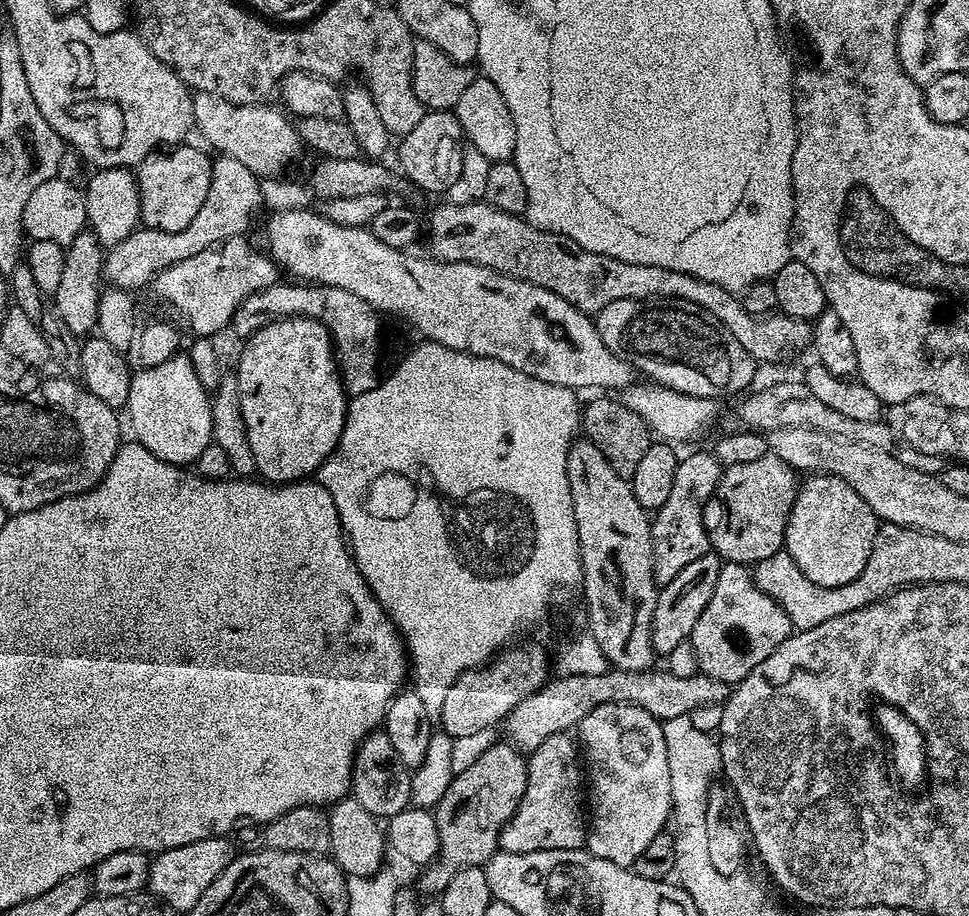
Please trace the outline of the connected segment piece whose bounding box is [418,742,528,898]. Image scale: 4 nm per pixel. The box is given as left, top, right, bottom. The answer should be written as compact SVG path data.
M507 742L492 744L477 760L472 760L464 769L453 775L450 786L446 786L446 794L435 806L434 815L437 822L438 846L440 852L435 860L419 874L418 888L425 897L436 898L450 886L450 878L463 868L483 868L500 847L500 831L510 822L514 810L518 810L518 802L522 802L522 794L526 794L526 774L528 761L525 753Z

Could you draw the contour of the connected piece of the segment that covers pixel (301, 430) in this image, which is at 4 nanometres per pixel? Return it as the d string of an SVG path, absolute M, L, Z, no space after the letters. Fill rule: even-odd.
M286 316L272 318L261 324L258 331L247 337L243 344L244 349L240 352L240 361L236 364L234 375L242 394L242 418L246 418L246 438L250 438L250 450L256 463L257 473L273 486L277 484L295 484L311 477L313 474L319 473L320 467L324 465L326 458L332 454L332 451L338 446L338 442L342 438L344 419L348 413L349 397L344 390L344 381L340 378L336 354L332 347L332 335L316 320L311 320L305 316Z

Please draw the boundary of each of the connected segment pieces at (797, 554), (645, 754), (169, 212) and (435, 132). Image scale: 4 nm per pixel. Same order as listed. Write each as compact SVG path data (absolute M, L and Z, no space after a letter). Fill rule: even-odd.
M812 474L799 485L784 531L783 551L794 558L798 570L818 586L837 588L854 582L870 559L878 521L874 510L842 478Z
M603 704L598 706L598 710L590 710L590 714L586 714L586 718L582 718L582 722L578 726L578 744L582 749L583 755L586 757L586 776L592 779L592 804L590 800L590 823L586 828L586 851L594 854L598 858L606 858L606 862L614 862L623 868L629 867L638 858L638 854L642 854L642 850L646 850L648 843L654 839L654 834L665 831L666 825L669 823L672 815L672 799L670 798L670 762L666 762L666 738L664 737L664 725L661 721L656 720L650 714L646 714L646 710L642 710L638 706L630 706L629 704Z
M188 147L154 151L135 169L143 227L167 232L186 230L194 214L202 210L202 202L206 202L206 193L210 191L213 157L203 147Z
M425 111L422 122L418 122L410 134L399 137L398 144L400 149L396 156L400 159L399 171L407 183L409 180L417 184L424 192L444 192L459 185L466 141L460 131L458 118L451 111Z

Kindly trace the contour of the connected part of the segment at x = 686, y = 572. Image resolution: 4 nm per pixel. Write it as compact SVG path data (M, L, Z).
M715 554L698 558L657 591L652 619L652 651L657 657L667 658L670 650L691 637L698 618L702 618L702 610L706 610L706 602L710 602L710 594L714 594L714 586L718 586L721 563Z

